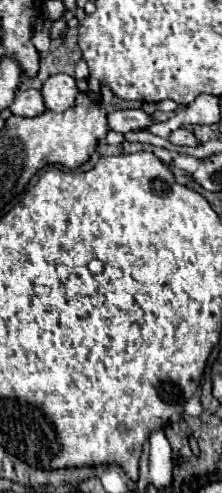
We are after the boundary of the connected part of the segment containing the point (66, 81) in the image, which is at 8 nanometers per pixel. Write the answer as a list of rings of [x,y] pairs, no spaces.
[[[69,74],[49,76],[41,88],[45,106],[53,112],[63,112],[69,106],[73,106],[77,92],[79,92],[79,88],[75,86],[75,80]]]

